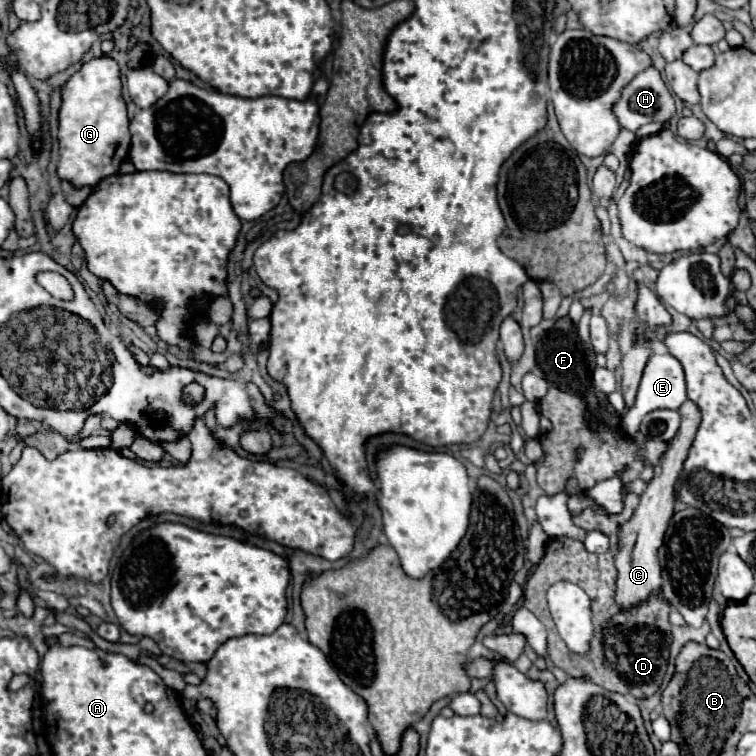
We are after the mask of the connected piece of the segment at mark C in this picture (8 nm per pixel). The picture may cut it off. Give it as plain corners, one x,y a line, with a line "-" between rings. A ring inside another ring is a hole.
686,401
678,409
682,417
682,425
674,439
668,443
666,453
660,457
658,465
654,467
654,477
650,479
644,495
640,497
640,503
634,511
634,515
618,525
620,527
620,541
618,541
618,553
614,557
614,565
618,569
618,579
616,579
616,595
614,603
622,611
630,611
638,607
642,601
646,601
650,595
660,591
660,565
658,565
658,547
662,545
664,531
668,527
668,521
674,513
674,503
676,503
676,483
682,475
682,465
688,457
690,445
694,441
694,433
698,431
700,425
700,413
698,405
694,401

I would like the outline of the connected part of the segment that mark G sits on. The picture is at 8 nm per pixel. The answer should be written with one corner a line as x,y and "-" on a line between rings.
98,57
82,65
62,87
60,109
60,163
58,177
68,179
76,187
98,185
104,177
118,173
120,163
130,151
130,131
126,105
120,93
120,69
110,57

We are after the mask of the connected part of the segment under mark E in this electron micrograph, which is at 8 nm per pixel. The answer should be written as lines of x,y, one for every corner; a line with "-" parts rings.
662,353
662,355
652,355
644,367
644,375
636,393
636,401
634,405
622,415
620,419
620,427
624,429
624,433
628,433
630,437
638,431
640,421
646,413
654,411
654,409
678,409
684,401
686,401
686,381
684,381
684,369
680,365
680,361
676,357
672,357
670,353

